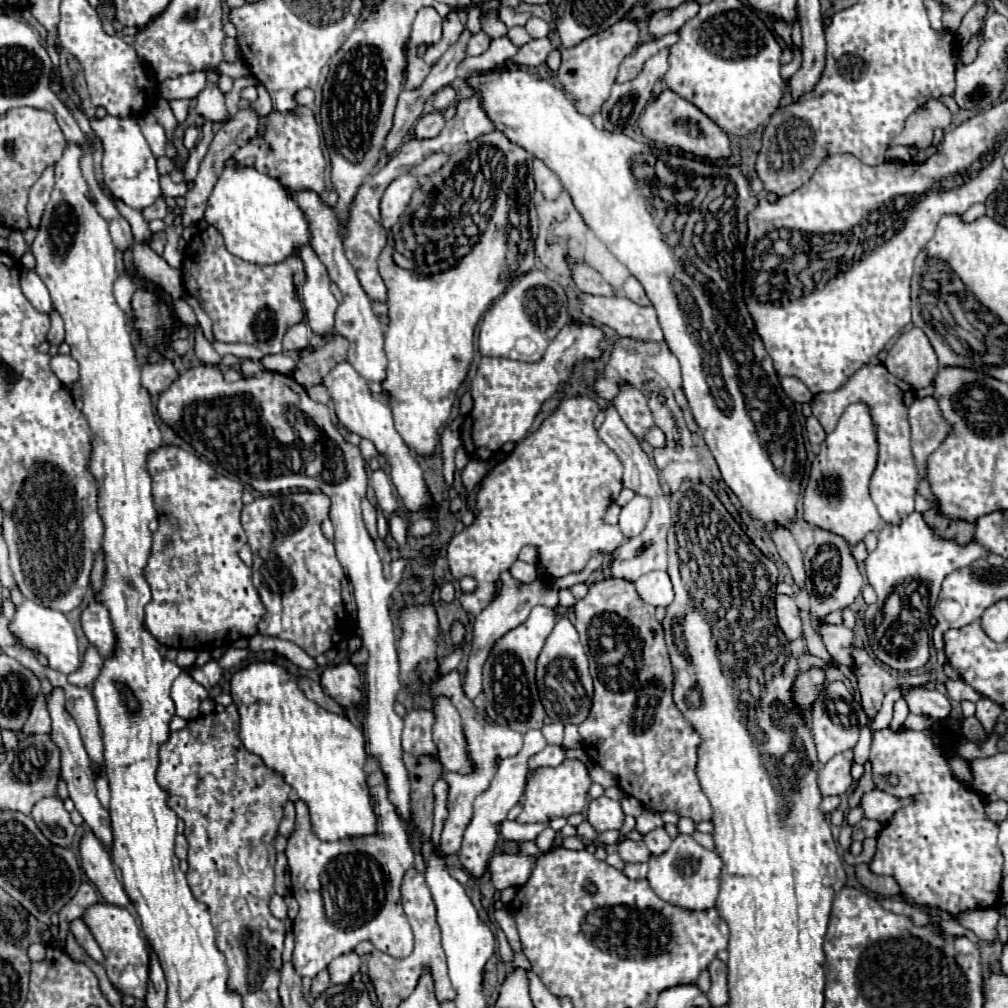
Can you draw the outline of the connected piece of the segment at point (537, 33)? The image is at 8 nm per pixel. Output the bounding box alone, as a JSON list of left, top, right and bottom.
[524,17,550,39]

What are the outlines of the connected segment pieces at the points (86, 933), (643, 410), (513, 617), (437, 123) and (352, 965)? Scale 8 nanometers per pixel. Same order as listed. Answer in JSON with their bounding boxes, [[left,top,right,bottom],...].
[[70,919,104,963],[614,385,654,443],[464,571,558,699],[416,111,446,139],[328,951,362,983]]

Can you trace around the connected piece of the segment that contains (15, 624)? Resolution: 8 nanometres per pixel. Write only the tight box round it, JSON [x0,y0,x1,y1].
[8,599,80,675]

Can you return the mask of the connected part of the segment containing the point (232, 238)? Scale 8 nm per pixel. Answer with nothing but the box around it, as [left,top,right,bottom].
[204,159,310,265]

